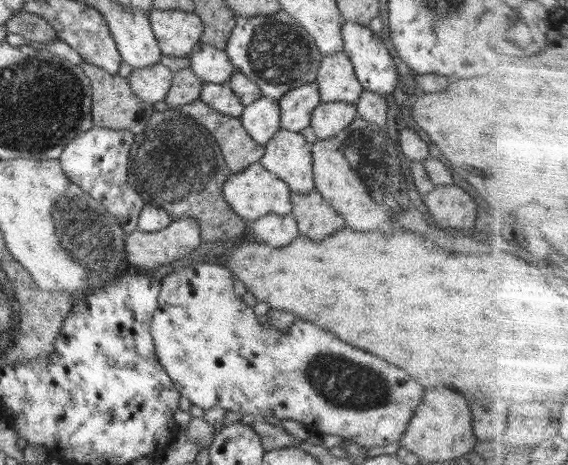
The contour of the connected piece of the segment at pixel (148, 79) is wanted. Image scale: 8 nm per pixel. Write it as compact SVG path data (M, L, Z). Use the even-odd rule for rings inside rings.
M160 63L148 68L133 69L126 77L135 96L153 105L165 100L172 78L174 71Z

